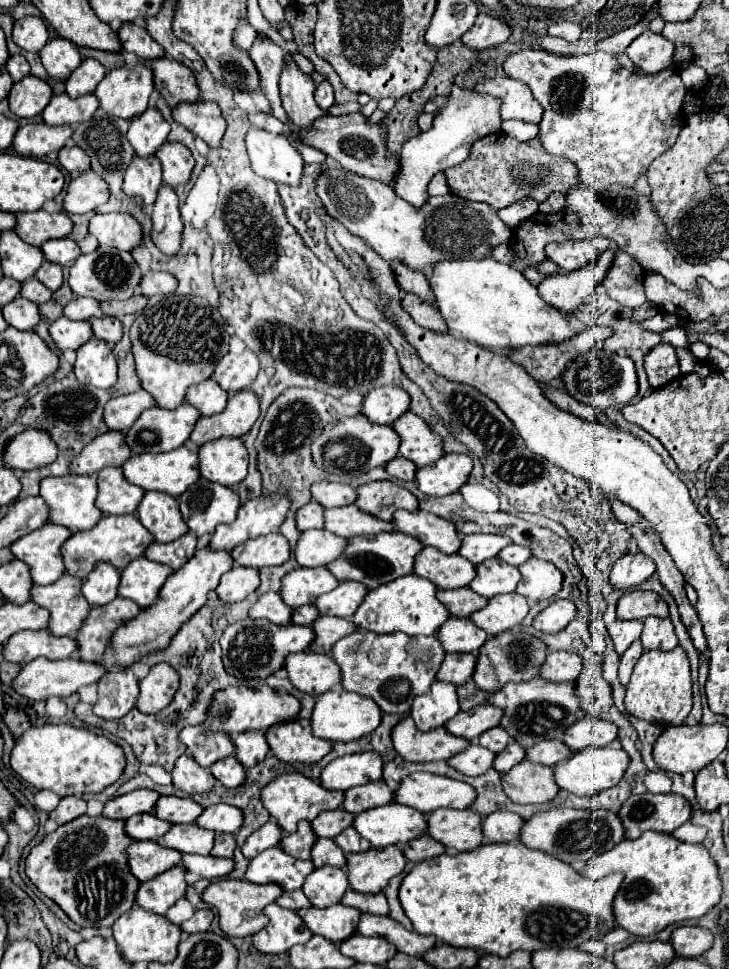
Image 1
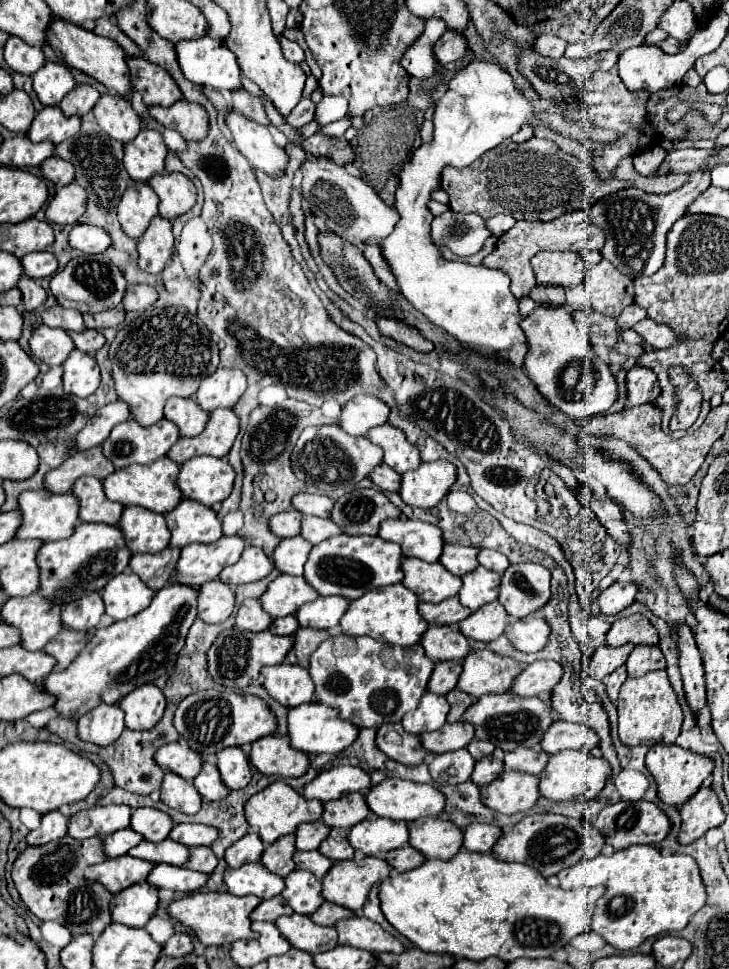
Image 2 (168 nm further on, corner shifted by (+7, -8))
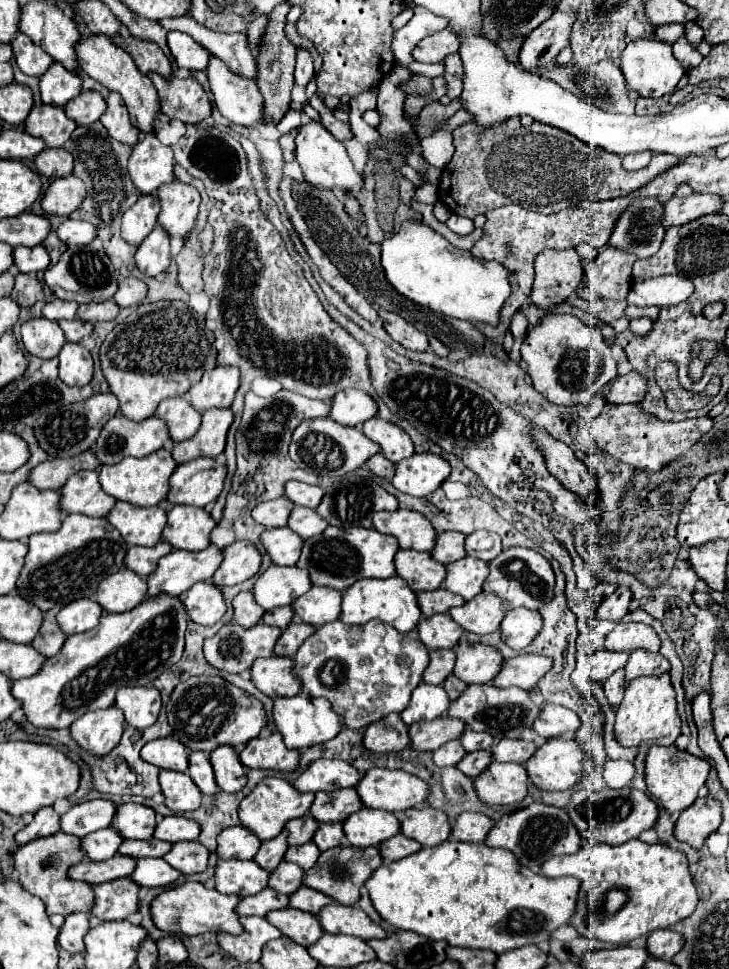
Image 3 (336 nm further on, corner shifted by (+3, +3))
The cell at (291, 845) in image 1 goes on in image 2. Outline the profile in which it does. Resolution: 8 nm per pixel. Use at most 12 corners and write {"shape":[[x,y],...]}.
{"shape":[[294,834],[266,846],[262,864],[286,878],[296,870]]}

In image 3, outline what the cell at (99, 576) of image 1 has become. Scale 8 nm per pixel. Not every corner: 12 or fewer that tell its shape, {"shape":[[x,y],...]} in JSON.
{"shape":[[78,599],[58,611],[64,635],[96,627],[102,609],[96,601]]}

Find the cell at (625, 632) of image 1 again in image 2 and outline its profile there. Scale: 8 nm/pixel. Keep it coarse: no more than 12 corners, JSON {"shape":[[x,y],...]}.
{"shape":[[634,646],[596,648],[590,670],[604,680],[618,666],[626,664]]}

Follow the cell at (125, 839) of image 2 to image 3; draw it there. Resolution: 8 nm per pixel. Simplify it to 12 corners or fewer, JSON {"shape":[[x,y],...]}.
{"shape":[[110,827],[80,839],[88,861],[116,855],[124,839]]}

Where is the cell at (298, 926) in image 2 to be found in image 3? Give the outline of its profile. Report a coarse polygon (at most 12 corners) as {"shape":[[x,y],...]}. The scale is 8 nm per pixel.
{"shape":[[286,907],[266,919],[304,947],[324,935],[314,915]]}

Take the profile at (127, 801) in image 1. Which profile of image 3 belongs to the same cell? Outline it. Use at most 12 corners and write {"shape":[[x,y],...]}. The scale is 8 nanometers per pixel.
{"shape":[[104,799],[74,805],[60,831],[84,837],[108,827],[116,807]]}

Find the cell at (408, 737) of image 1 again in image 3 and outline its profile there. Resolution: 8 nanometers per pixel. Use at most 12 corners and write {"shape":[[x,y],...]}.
{"shape":[[398,713],[372,723],[362,739],[374,753],[408,747]]}

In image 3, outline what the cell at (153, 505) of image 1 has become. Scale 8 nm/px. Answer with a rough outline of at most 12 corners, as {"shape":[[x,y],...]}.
{"shape":[[118,501],[106,515],[128,545],[152,547],[166,525],[162,507]]}

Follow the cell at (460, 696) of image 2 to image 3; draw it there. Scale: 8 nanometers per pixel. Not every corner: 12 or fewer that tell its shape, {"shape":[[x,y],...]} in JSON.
{"shape":[[454,675],[442,685],[450,699],[460,697],[460,693],[468,687]]}

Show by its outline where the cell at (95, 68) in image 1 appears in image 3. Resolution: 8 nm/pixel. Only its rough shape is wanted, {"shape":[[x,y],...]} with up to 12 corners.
{"shape":[[80,93],[64,107],[68,119],[90,127],[106,111],[100,93]]}

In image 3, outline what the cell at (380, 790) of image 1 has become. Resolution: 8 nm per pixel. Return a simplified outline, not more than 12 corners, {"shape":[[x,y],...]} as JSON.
{"shape":[[354,787],[316,793],[310,815],[318,823],[344,821],[362,809]]}

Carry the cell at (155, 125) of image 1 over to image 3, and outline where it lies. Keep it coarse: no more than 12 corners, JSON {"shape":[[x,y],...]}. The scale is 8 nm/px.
{"shape":[[142,135],[128,159],[138,193],[174,181],[172,149]]}

